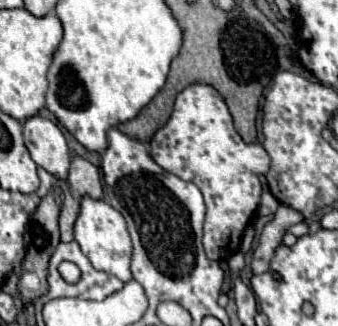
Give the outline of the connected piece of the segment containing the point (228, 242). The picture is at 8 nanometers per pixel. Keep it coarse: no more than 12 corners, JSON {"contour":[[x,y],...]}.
{"contour":[[192,84],[150,142],[206,202],[204,248],[240,250],[270,168],[212,86]]}

